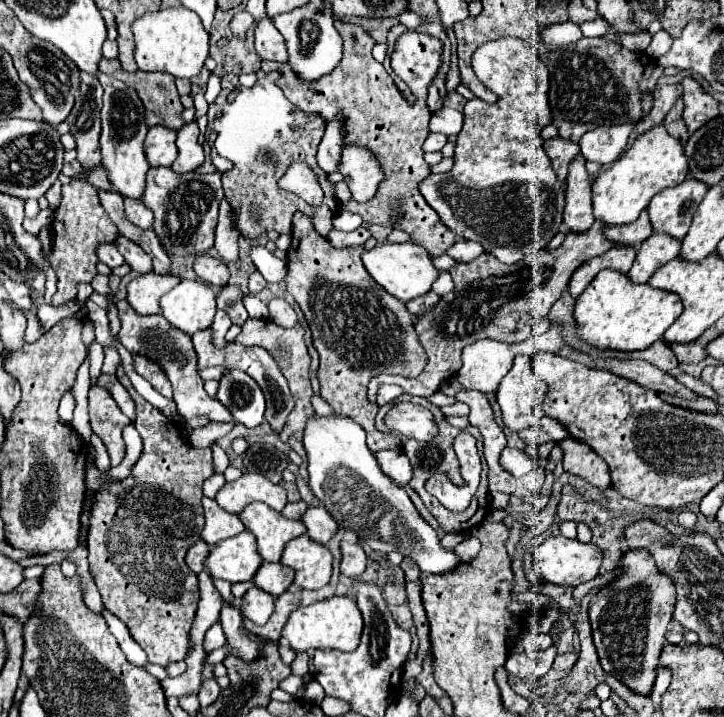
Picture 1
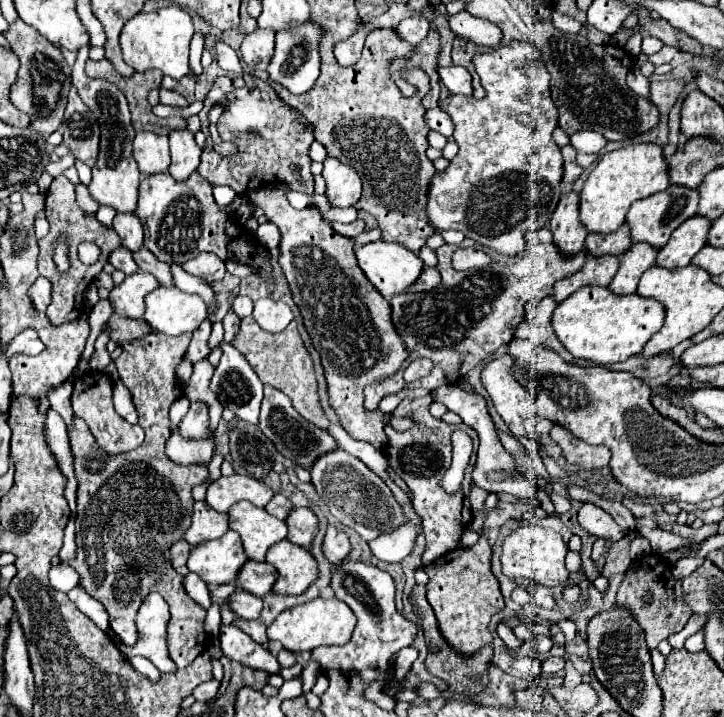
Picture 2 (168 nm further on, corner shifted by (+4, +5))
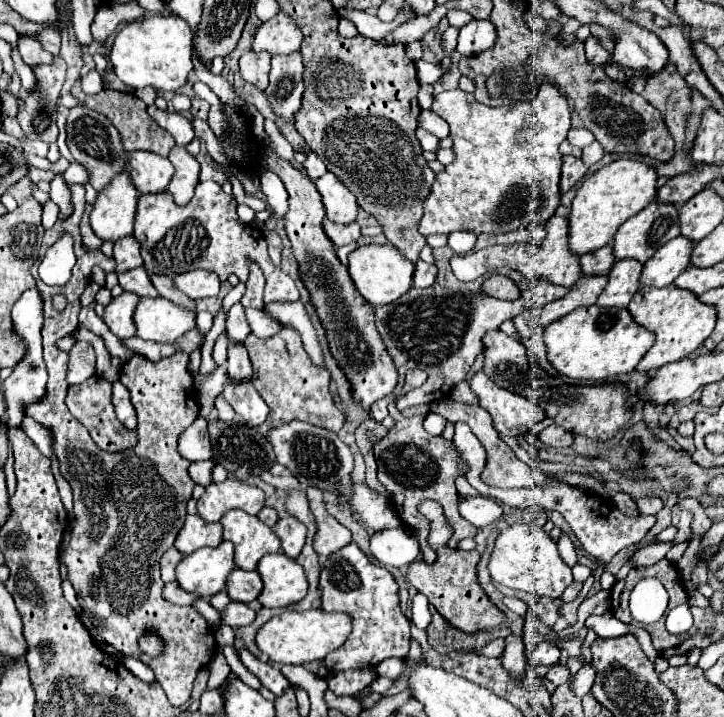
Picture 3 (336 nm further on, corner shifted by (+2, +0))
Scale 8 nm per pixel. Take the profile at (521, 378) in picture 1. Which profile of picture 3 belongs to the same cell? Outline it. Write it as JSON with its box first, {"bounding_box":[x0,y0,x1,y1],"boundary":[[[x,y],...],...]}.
{"bounding_box":[469,371,546,437],"boundary":[[[483,371],[471,377],[469,387],[477,395],[479,407],[483,407],[491,415],[493,427],[501,437],[525,435],[535,423],[546,417],[539,404],[497,387]]]}

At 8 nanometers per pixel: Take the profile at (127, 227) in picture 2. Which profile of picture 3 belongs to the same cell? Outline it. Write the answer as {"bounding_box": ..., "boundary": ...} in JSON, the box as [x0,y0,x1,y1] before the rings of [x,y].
{"bounding_box":[115,237,141,273],"boundary":[[[125,237],[115,243],[115,273],[123,273],[135,267],[141,267],[141,253],[139,253],[139,241],[135,237]]]}

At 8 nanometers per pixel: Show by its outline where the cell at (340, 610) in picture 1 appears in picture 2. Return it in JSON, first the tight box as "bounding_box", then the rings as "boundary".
{"bounding_box":[267,598,355,652],"boundary":[[[315,598],[311,602],[305,602],[301,606],[289,608],[285,612],[281,612],[273,624],[267,628],[267,636],[269,640],[279,640],[283,644],[283,648],[291,650],[291,652],[303,652],[303,650],[313,650],[317,646],[341,646],[347,644],[351,640],[355,628],[355,616],[353,610],[337,600],[337,598]]]}

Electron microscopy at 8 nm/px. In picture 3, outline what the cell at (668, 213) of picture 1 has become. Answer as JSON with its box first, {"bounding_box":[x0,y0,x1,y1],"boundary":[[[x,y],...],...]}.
{"bounding_box":[613,201,679,263],"boundary":[[[653,201],[647,205],[643,211],[633,215],[629,221],[625,221],[615,237],[613,237],[613,255],[615,259],[637,259],[639,263],[645,263],[659,247],[663,247],[667,241],[679,235],[679,223],[677,223],[677,207],[667,205],[667,203],[657,203]]]}

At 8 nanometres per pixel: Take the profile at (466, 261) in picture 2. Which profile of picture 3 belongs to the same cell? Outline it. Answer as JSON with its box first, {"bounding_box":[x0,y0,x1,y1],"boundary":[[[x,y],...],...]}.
{"bounding_box":[451,215,581,287],"boundary":[[[553,215],[545,223],[545,231],[547,231],[547,237],[543,239],[543,243],[539,246],[529,243],[493,245],[493,247],[485,247],[481,251],[473,251],[469,255],[455,255],[451,259],[453,273],[461,281],[475,281],[477,277],[487,275],[487,271],[497,271],[501,267],[509,267],[513,271],[519,271],[527,279],[535,277],[535,279],[545,279],[545,281],[549,281],[553,285],[573,287],[575,281],[581,277],[581,269],[579,269],[579,259],[569,251],[569,243],[567,243],[569,241],[567,239],[567,233],[569,233],[567,219]]]}

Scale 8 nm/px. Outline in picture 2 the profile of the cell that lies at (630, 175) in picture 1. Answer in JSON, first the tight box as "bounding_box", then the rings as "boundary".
{"bounding_box":[581,142,669,234],"boundary":[[[645,142],[645,144],[629,144],[615,152],[605,154],[581,190],[581,222],[589,232],[611,234],[619,230],[625,222],[625,216],[635,200],[641,200],[649,194],[667,190],[669,184],[669,168],[663,158],[663,150],[659,144]]]}

